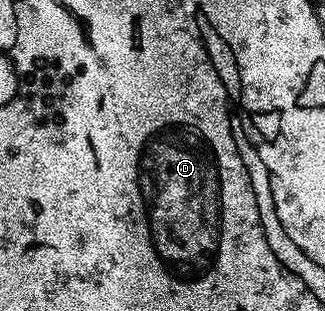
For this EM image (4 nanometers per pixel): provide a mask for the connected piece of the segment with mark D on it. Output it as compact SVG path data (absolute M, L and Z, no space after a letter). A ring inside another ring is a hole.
M160 120L160 124L164 124L164 136L148 148L148 160L144 160L144 192L148 192L150 219L156 232L152 242L177 273L202 274L208 264L220 264L220 248L224 248L224 168L220 168L220 152L208 140L208 132L192 120Z

